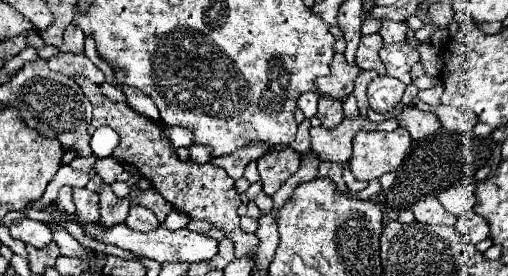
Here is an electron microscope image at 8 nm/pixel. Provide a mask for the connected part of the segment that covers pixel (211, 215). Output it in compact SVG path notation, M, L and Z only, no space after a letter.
M76 79L76 83L82 87L84 95L94 107L94 117L88 127L92 133L96 127L108 125L120 135L120 143L114 149L114 157L118 161L134 165L146 179L152 181L152 187L180 213L188 215L190 219L204 219L216 227L220 227L226 237L232 239L236 255L252 255L256 253L258 239L254 233L244 233L240 229L240 217L236 213L240 201L240 195L234 189L234 179L228 177L228 173L212 163L194 163L194 161L180 161L174 153L172 143L166 139L160 123L136 113L126 103L114 103L108 97L102 95L100 85L90 83L88 79Z

